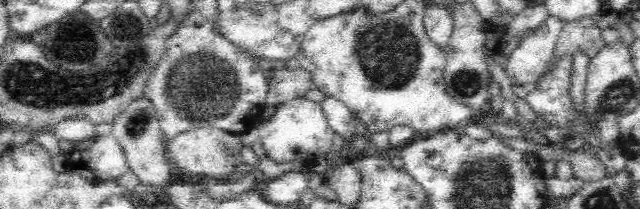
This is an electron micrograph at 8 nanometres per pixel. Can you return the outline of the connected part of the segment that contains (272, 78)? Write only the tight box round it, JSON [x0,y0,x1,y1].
[262,66,314,108]

